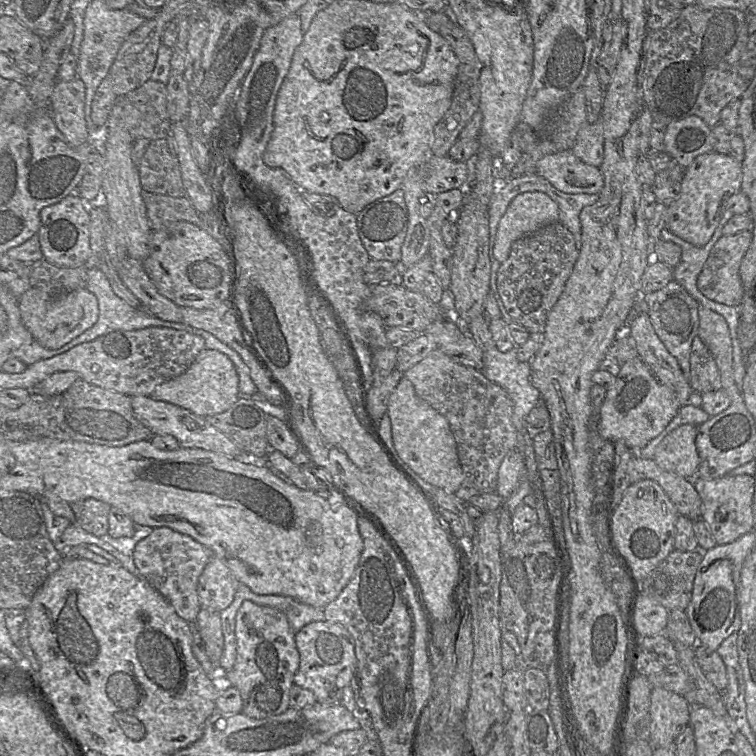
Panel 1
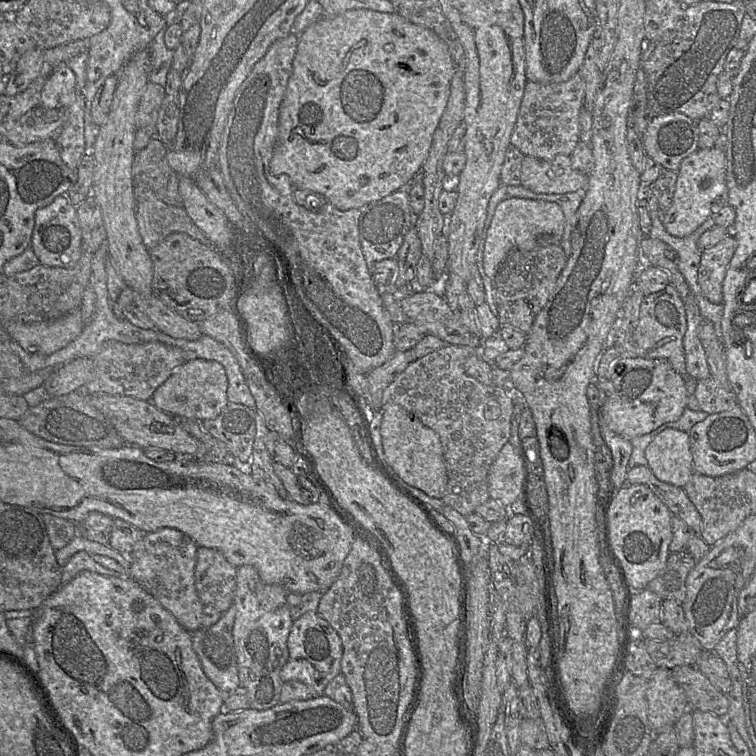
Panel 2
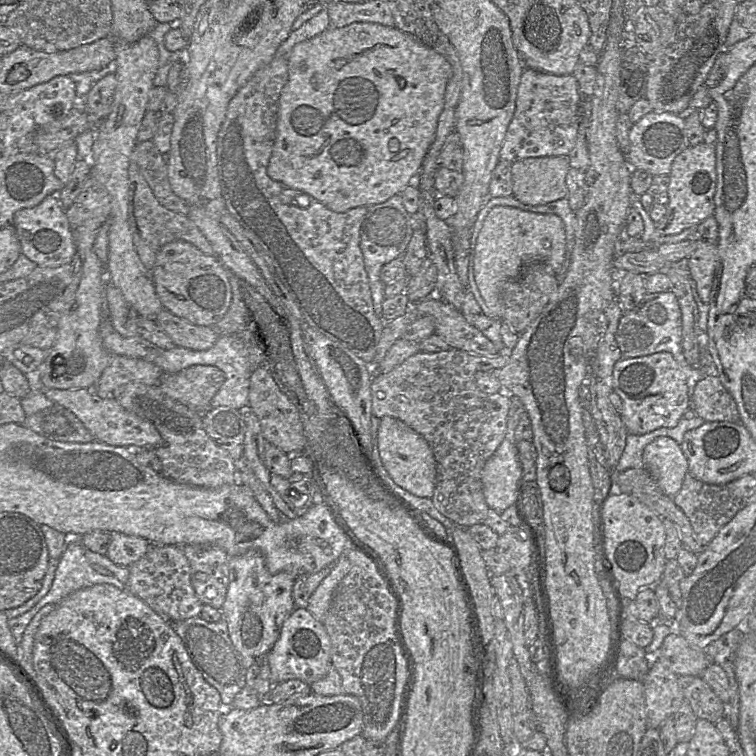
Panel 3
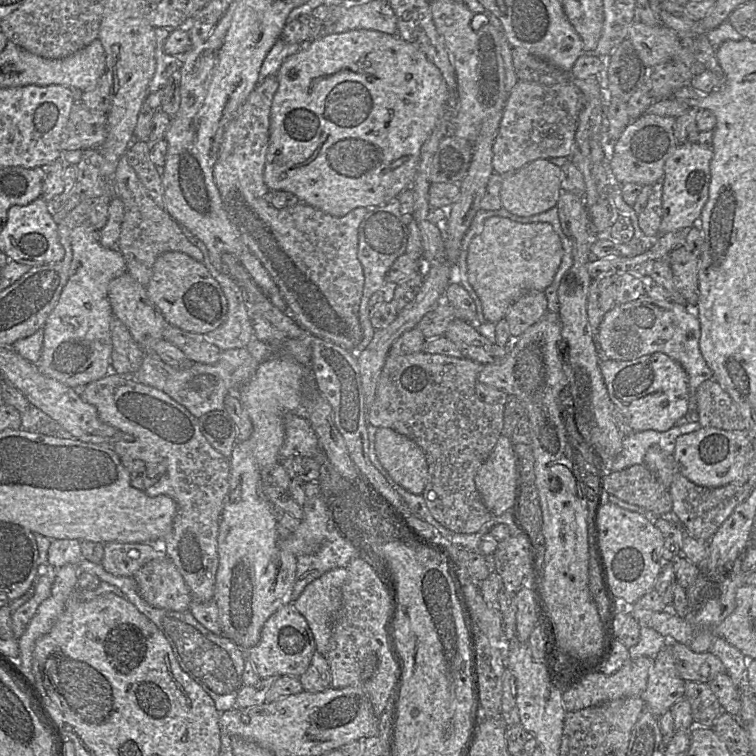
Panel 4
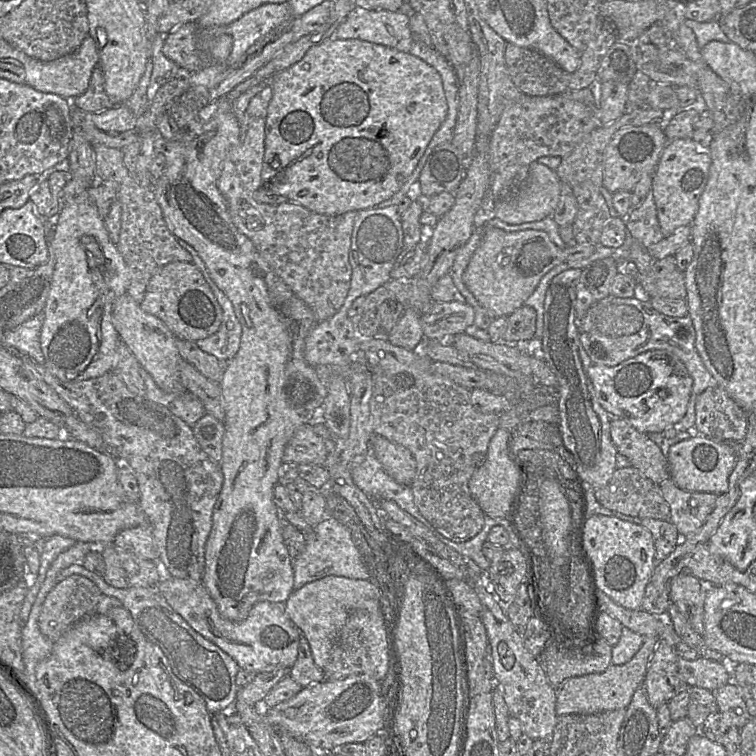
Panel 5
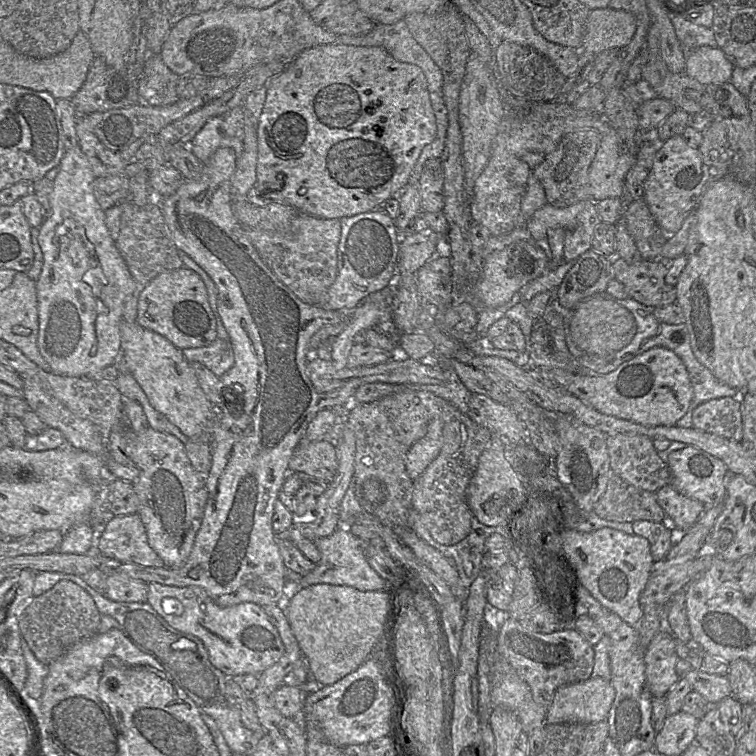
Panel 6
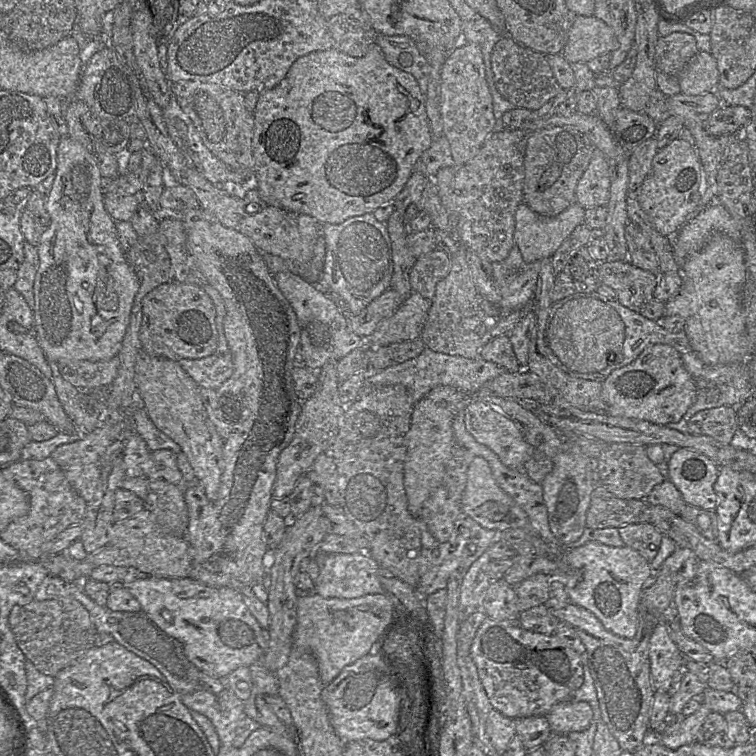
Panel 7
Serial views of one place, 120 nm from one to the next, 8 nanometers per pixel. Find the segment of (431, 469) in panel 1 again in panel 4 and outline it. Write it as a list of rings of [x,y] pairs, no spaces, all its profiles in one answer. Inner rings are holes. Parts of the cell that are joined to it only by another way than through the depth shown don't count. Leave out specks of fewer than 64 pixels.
[[[378,428],[375,453],[394,482],[415,495],[423,493],[428,466],[423,450],[413,440],[393,429]]]

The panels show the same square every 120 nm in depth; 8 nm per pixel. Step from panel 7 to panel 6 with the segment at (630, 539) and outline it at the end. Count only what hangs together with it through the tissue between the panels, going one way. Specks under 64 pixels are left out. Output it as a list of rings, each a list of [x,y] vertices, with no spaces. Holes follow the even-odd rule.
[[[648,520],[632,522],[633,534],[642,536],[649,541],[650,552],[654,563],[664,559],[670,547],[672,527],[664,523],[656,523]]]

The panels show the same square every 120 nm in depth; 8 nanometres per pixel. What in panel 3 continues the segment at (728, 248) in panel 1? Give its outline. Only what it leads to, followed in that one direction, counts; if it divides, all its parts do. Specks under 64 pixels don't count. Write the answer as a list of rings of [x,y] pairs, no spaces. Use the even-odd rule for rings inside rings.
[[[696,241],[695,251],[686,260],[698,296],[708,303],[719,268],[717,242]]]

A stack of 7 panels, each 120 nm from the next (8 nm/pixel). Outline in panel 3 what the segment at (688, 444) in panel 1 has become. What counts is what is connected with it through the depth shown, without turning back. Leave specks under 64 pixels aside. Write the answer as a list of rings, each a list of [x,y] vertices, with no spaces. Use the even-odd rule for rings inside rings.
[[[666,436],[657,437],[645,446],[642,461],[662,493],[670,497],[678,493],[688,473],[680,444]]]

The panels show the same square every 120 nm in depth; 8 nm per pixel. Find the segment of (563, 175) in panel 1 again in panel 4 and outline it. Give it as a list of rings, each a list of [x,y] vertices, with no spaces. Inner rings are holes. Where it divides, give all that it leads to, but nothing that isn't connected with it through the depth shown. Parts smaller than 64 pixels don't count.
[[[537,159],[503,176],[500,191],[502,207],[517,216],[532,216],[556,206],[561,192],[561,168],[548,159]]]

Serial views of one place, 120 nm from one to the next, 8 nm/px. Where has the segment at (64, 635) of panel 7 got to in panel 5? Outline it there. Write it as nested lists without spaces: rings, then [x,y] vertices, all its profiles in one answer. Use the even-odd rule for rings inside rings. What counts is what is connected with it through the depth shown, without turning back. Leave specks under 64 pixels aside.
[[[72,575],[58,582],[48,593],[38,619],[40,632],[51,642],[56,642],[69,627],[85,616],[96,614],[96,606],[102,599],[98,586],[88,578]]]

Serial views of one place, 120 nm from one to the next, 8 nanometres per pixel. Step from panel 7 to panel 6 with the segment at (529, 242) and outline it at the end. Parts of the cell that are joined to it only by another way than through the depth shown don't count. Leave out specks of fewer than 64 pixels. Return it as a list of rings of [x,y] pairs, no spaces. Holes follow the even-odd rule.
[[[581,200],[563,208],[545,204],[542,208],[535,211],[525,224],[531,234],[531,239],[535,242],[546,239],[550,229],[573,229],[577,216],[584,209],[586,203],[587,200]]]

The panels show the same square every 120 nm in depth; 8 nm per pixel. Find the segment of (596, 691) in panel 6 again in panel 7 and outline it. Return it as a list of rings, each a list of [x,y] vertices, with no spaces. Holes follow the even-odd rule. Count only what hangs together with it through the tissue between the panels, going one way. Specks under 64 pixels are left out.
[[[570,699],[556,704],[547,717],[553,733],[583,732],[593,720],[593,710],[585,701]]]

